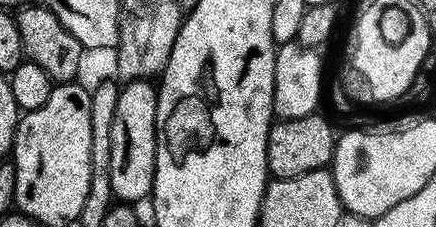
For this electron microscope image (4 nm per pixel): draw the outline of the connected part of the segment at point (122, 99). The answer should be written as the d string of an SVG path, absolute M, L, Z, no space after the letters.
M153 80L127 81L119 88L116 99L116 116L112 118L112 151L108 155L108 175L112 179L112 191L115 198L122 203L137 203L151 196L154 192L154 176L156 175L156 147L158 146L158 90Z

